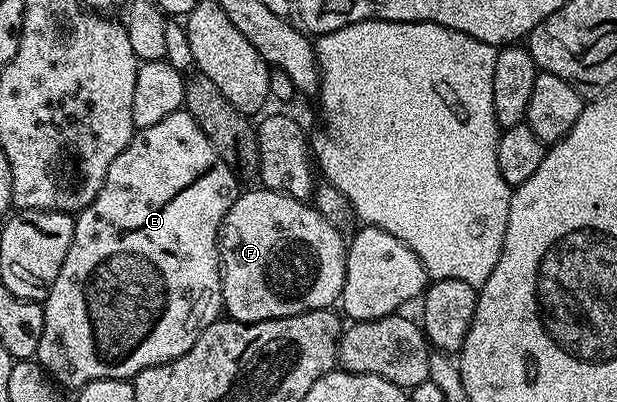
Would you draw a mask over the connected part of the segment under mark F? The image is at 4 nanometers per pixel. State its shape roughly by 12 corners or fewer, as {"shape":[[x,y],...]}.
{"shape":[[243,191],[218,241],[224,310],[337,305],[346,238],[305,199]]}

